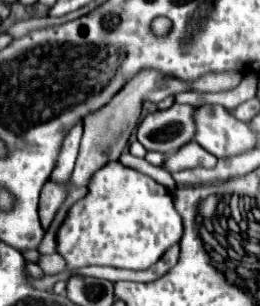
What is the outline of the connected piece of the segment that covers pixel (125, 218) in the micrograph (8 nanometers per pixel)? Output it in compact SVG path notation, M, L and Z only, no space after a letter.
M120 161L108 163L88 183L88 195L78 201L58 231L58 253L66 259L70 269L86 265L108 265L118 269L148 269L152 267L172 245L182 239L182 217L174 207L174 199L166 187L148 179L146 175L124 167Z

